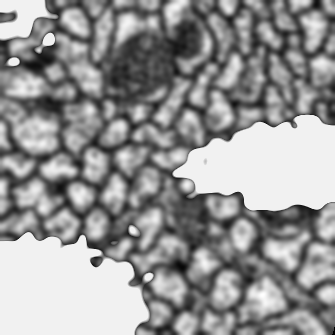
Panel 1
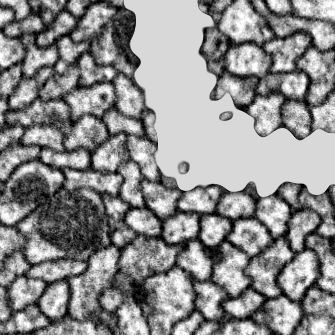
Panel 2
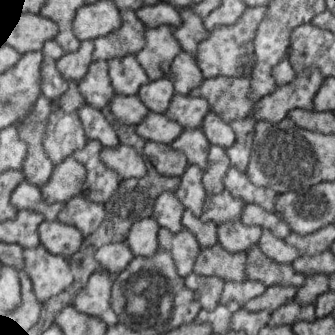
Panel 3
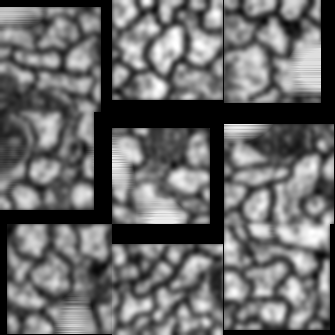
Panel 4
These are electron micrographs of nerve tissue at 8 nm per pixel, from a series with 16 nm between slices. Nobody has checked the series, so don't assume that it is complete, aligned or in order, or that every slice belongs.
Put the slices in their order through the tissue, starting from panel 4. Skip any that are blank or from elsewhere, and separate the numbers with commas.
4, 2, 1, 3

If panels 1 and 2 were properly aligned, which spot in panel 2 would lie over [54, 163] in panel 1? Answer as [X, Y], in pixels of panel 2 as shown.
[193, 267]

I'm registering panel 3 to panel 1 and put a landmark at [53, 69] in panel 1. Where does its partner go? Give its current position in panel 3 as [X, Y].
[284, 71]

